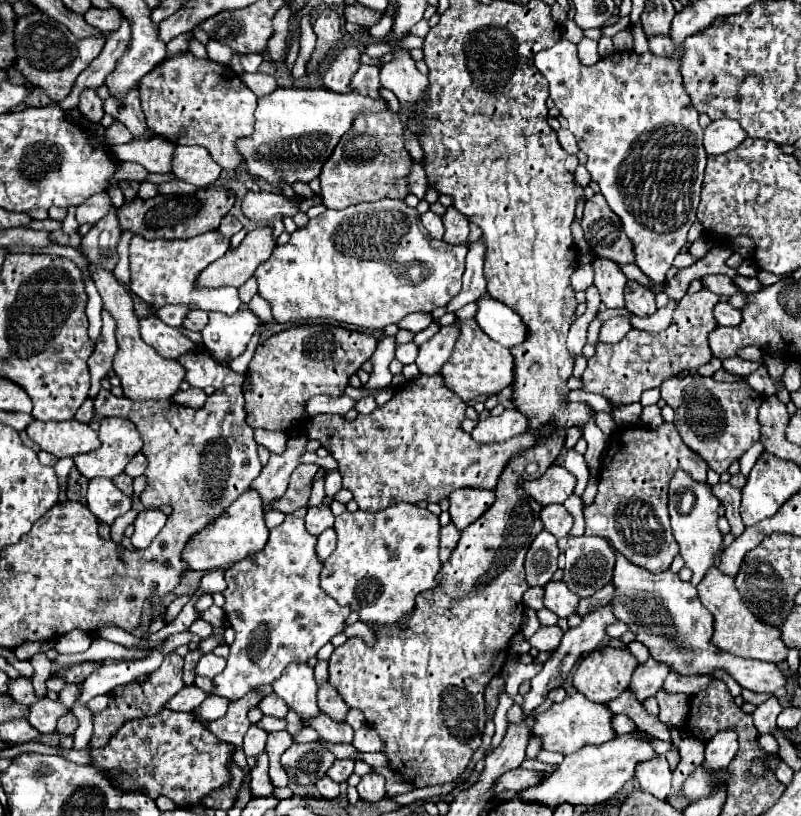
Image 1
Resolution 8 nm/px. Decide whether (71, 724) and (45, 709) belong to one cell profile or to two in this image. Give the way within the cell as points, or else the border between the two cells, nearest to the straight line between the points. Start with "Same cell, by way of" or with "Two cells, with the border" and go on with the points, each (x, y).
Two cells, with the border (55, 732), (58, 720), (62, 716), (65, 716), (68, 712), (71, 712)

